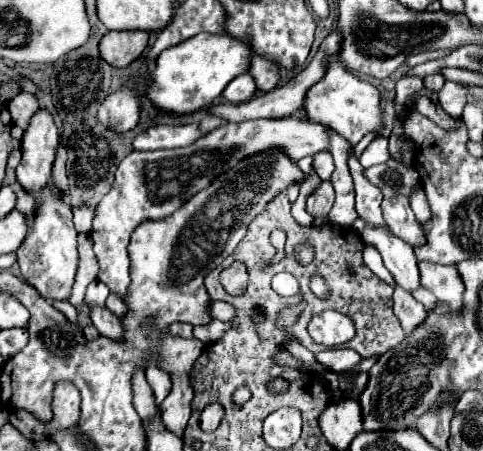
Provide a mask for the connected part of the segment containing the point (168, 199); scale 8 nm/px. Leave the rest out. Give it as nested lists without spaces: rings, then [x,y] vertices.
[[[291,115],[291,117],[279,117],[279,119],[253,119],[253,121],[241,121],[241,123],[225,123],[225,125],[217,127],[215,131],[207,133],[205,137],[197,139],[193,145],[181,147],[181,149],[129,153],[121,161],[121,165],[115,173],[115,183],[113,183],[111,191],[101,199],[101,203],[95,209],[91,239],[95,243],[95,255],[99,261],[99,277],[97,279],[103,281],[111,293],[119,295],[121,301],[127,301],[127,289],[131,285],[131,277],[129,277],[131,263],[129,263],[127,245],[129,245],[131,233],[143,221],[155,221],[155,219],[169,217],[169,213],[175,213],[177,209],[181,209],[183,203],[187,203],[193,197],[193,193],[199,193],[199,189],[207,189],[207,185],[211,185],[211,181],[215,177],[219,177],[219,173],[225,173],[227,169],[231,169],[231,165],[237,165],[237,161],[243,161],[243,157],[251,157],[251,153],[265,153],[265,149],[283,149],[283,153],[287,153],[287,157],[291,157],[291,161],[299,161],[305,155],[313,155],[321,149],[329,149],[329,139],[321,125],[307,123],[307,121]]]

